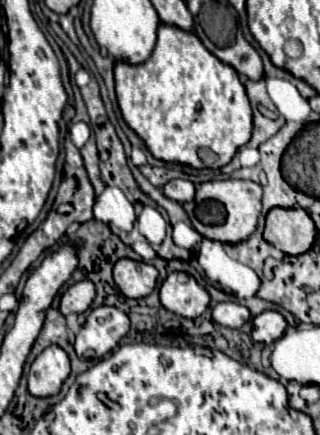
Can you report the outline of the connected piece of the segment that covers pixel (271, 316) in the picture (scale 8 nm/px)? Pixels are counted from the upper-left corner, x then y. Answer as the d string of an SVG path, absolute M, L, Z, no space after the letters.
M266 310L252 320L252 338L262 344L272 344L280 340L286 332L286 320L276 310Z

